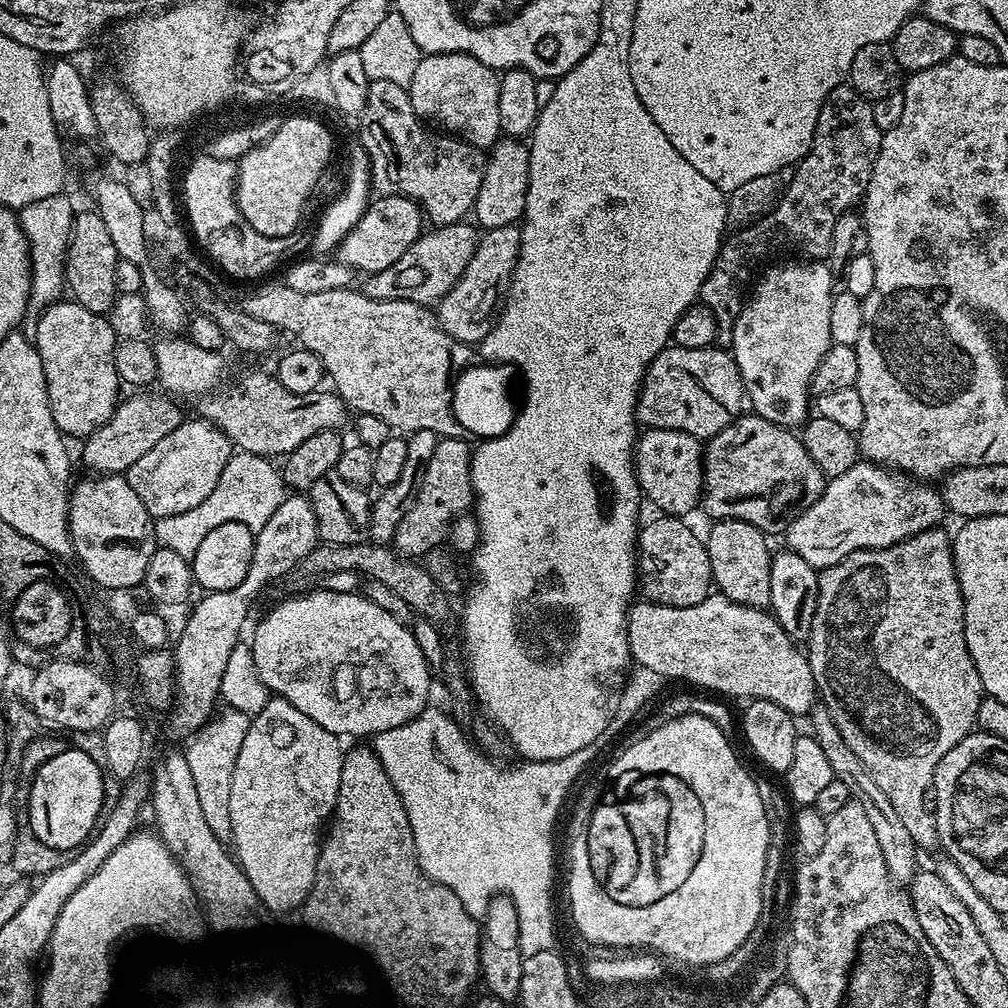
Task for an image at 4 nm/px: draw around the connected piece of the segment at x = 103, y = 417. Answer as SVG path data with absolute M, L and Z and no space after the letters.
M64 298L39 313L34 343L42 358L42 370L46 374L46 394L50 398L50 410L58 430L68 438L87 438L98 426L102 426L114 414L121 399L122 385L118 370L114 370L114 350L118 337L110 326L107 315L86 310L86 306Z

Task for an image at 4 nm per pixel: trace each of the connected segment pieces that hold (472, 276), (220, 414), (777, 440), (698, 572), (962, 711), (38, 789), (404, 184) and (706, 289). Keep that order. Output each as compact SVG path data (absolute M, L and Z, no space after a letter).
M516 224L490 228L481 235L474 258L470 258L470 266L466 266L462 278L458 278L456 285L442 297L434 312L436 319L457 345L476 346L486 338L497 315L502 293L512 279L512 271L516 269L519 253L520 228Z
M164 334L160 336L160 341L155 341L154 358L158 362L158 374L156 379L159 387L173 400L183 401L193 408L195 415L202 420L218 427L231 440L232 444L241 452L249 452L267 458L283 458L288 453L293 452L306 438L318 434L322 430L331 432L343 429L343 424L350 420L350 409L335 391L317 390L299 396L290 394L290 390L283 388L276 380L275 375L264 372L244 372L241 376L236 376L233 380L228 380L232 374L232 368L228 365L228 360L224 357L223 351L202 350L194 342L180 334Z
M742 414L733 424L726 426L726 430L722 430L717 436L707 441L706 451L703 453L703 472L704 472L704 491L702 499L702 508L712 515L713 521L718 520L741 520L742 522L750 522L754 526L758 526L758 530L762 530L765 534L773 534L772 532L783 533L792 520L800 513L813 504L819 496L824 495L824 486L826 477L822 470L818 470L818 462L814 462L814 458L810 458L810 454L806 454L806 446L800 440L799 435L791 428L784 428L780 424L770 422L766 418L755 414Z
M662 514L641 527L637 537L638 580L643 597L655 604L694 606L711 595L714 584L707 543L686 529L677 515Z
M940 526L928 528L925 532L919 532L885 548L867 548L861 552L855 552L842 558L842 562L823 569L818 578L818 606L814 614L812 633L808 635L806 641L806 655L823 707L827 708L834 718L834 724L838 726L842 738L846 738L846 744L850 746L850 750L854 750L854 754L862 758L862 764L866 766L866 770L870 770L874 782L878 782L882 794L890 798L890 806L894 806L898 819L906 825L906 830L910 833L910 838L914 838L917 849L924 851L925 848L928 852L937 851L940 848L936 817L930 807L930 789L934 774L938 770L938 762L942 762L942 758L946 758L946 754L954 750L954 746L958 746L958 742L962 742L962 738L966 738L968 733L973 731L980 701L985 695L982 682L978 678L978 670L966 646L964 599L956 573L956 558L952 553L953 537L949 533L947 536L942 529L943 527Z
M68 746L62 754L58 754L58 758L50 758L50 762L46 762L37 770L30 780L28 826L32 828L39 841L56 850L79 849L93 835L106 808L101 769L96 758L90 757L78 748Z
M371 81L368 85L368 101L364 107L368 120L388 139L392 152L396 155L396 180L400 183L399 191L409 196L420 206L421 213L432 226L444 224L458 224L465 219L464 216L473 211L478 198L478 190L482 186L482 174L486 163L486 156L481 149L468 143L464 139L452 134L427 132L425 121L416 116L414 107L408 97L407 87L394 85L392 82Z
M845 82L834 90L830 90L818 114L812 149L807 152L799 164L795 165L796 173L786 194L768 215L761 218L756 224L751 224L745 232L733 233L734 236L729 235L721 243L720 252L712 263L710 274L706 282L702 282L700 300L706 306L710 306L710 310L714 310L714 318L720 324L716 335L717 345L731 345L732 328L746 303L744 287L747 286L748 279L750 279L750 284L753 279L752 271L755 270L756 263L763 256L768 256L771 252L797 252L800 255L797 257L823 261L829 255L834 238L834 226L838 218L853 207L851 204L859 205L864 199L864 192L868 189L870 182L870 174L874 170L874 162L878 158L881 135L880 127L874 123L871 103L857 94L851 83Z

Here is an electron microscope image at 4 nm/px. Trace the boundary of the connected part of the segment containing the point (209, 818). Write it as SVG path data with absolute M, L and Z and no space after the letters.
M229 706L224 710L225 712L217 711L207 724L192 733L187 741L188 748L185 747L183 753L198 790L202 815L210 825L210 830L214 830L214 838L228 842L232 839L230 782L234 782L234 762L238 762L238 750L242 750L242 738L246 738L250 716Z

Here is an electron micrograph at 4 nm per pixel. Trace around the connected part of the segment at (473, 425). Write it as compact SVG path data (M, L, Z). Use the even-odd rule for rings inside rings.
M480 362L460 373L453 381L452 412L461 429L470 432L477 439L500 437L515 420L515 407L512 408L508 390L516 376L515 365L507 362Z

